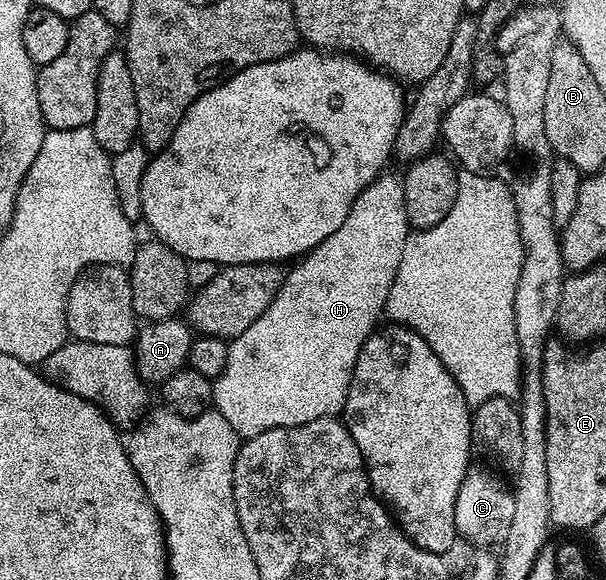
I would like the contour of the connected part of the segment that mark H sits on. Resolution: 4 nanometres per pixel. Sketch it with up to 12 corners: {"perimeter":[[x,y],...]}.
{"perimeter":[[379,175],[229,340],[242,441],[341,416],[411,230]]}

